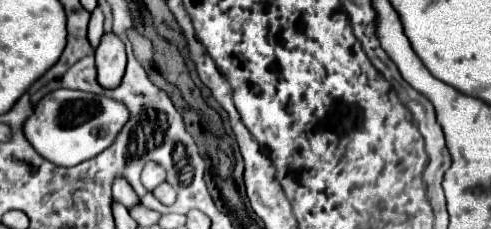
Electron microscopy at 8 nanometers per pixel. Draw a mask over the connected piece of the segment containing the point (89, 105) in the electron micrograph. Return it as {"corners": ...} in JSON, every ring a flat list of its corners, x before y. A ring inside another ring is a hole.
{"corners":[[59,88,43,96,37,106,33,106,33,114,23,122,23,134,35,152,39,152,49,162,57,166,77,166,79,162,103,152,119,134,127,118,127,108,115,100,89,92]]}

